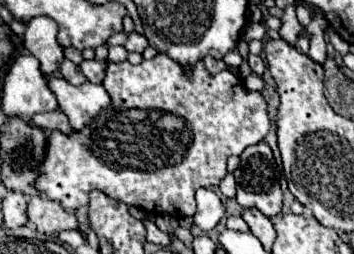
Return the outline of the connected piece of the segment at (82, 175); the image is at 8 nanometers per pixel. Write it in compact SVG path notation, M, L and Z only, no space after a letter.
M158 53L154 59L150 61L142 61L140 65L130 65L128 61L122 63L112 63L108 61L106 67L106 77L102 81L106 93L110 95L112 103L108 109L102 109L100 115L96 115L92 119L92 123L88 123L82 131L74 131L72 135L64 135L64 133L48 133L46 135L46 151L44 151L44 161L38 165L38 177L34 181L34 189L42 195L46 195L52 201L58 201L66 211L76 211L78 207L88 203L88 193L92 189L98 189L118 201L124 201L126 205L134 205L140 207L144 211L154 211L156 213L166 213L166 215L180 215L180 217L192 217L196 213L196 205L194 205L194 193L198 187L214 187L220 183L220 179L226 175L226 161L230 155L240 155L248 145L256 145L260 143L268 129L270 129L270 119L266 113L266 101L262 99L262 93L250 93L244 89L242 79L238 75L234 75L232 71L222 71L218 75L212 75L206 71L204 61L196 61L190 65L182 65L176 63L174 59L170 59L166 53Z

